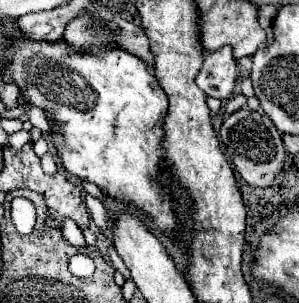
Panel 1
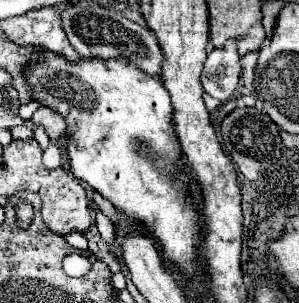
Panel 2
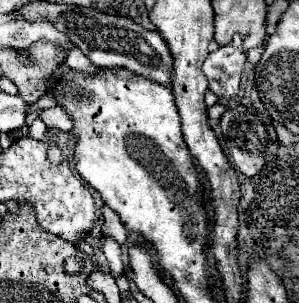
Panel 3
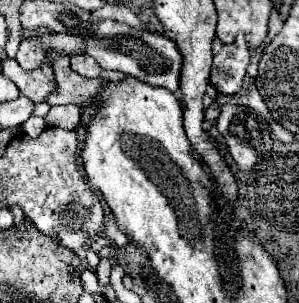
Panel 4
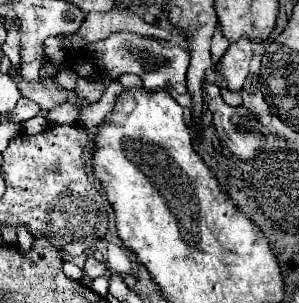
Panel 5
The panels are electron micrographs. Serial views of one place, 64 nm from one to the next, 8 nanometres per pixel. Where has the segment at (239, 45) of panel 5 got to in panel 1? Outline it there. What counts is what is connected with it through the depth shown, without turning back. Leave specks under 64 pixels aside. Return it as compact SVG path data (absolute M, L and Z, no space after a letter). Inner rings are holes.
M222 46L216 52L206 54L204 64L196 76L196 84L206 92L206 96L224 100L232 96L238 78L238 66L232 58L232 48Z

